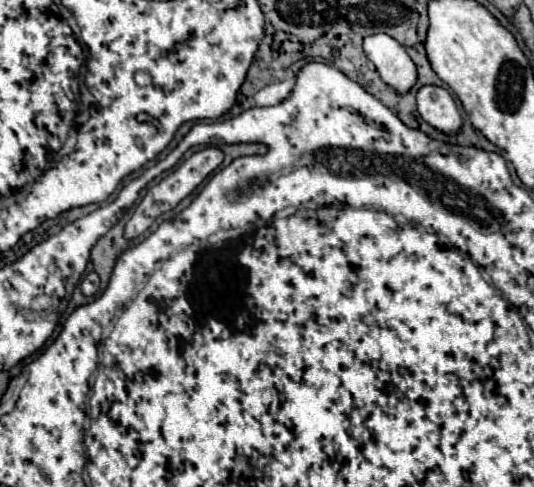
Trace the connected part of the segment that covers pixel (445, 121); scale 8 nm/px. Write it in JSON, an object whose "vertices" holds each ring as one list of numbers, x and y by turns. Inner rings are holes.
{"vertices":[[424,86,420,88,416,100,418,100,418,112,426,124,450,136,460,132,462,116,452,96,444,88]]}

